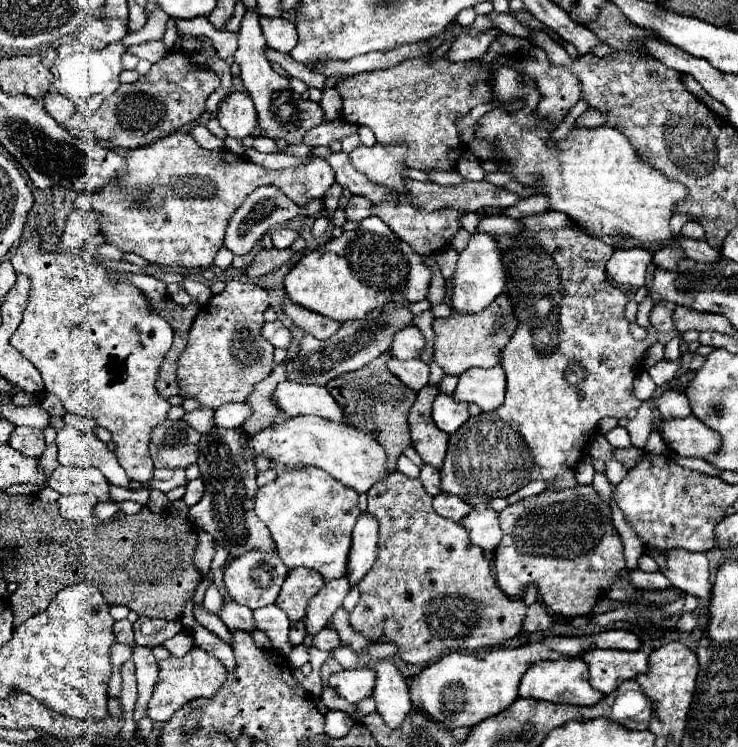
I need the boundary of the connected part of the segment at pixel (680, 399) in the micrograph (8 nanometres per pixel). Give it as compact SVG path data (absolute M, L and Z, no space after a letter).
M674 390L664 392L658 400L654 400L654 406L658 408L658 412L664 420L668 420L668 418L686 418L686 416L692 414L688 398L680 392L674 392Z

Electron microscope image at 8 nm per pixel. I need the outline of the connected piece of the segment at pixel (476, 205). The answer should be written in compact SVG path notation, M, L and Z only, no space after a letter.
M408 180L408 190L412 192L412 204L436 210L436 208L464 208L464 212L478 212L484 206L508 208L518 204L520 196L494 186L486 180L464 182L456 186L440 186L434 182Z

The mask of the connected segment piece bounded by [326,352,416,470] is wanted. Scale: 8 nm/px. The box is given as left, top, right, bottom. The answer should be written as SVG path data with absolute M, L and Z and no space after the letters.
M384 352L364 368L338 376L326 384L326 388L332 392L332 396L338 400L338 404L344 408L348 422L354 428L360 428L362 432L376 432L376 438L380 444L384 444L384 450L388 452L388 460L392 460L392 470L396 468L398 456L404 452L404 448L410 444L408 436L408 412L416 400L416 392L412 392L408 386L404 386L390 370L388 360L392 358L390 352Z

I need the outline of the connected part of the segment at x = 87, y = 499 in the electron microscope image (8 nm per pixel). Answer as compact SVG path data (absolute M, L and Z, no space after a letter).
M72 494L72 496L60 496L60 516L68 520L86 520L92 516L92 510L96 506L96 496L92 494Z

